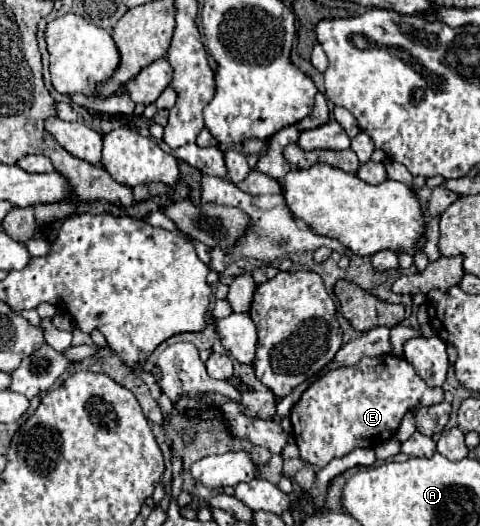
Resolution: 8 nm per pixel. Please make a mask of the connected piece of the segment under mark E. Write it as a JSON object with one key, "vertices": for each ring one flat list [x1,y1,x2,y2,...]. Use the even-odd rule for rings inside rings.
{"vertices":[[397,355,363,357,355,365,333,369,313,383,291,409,289,417,299,457,321,469,351,449,375,449,395,435,401,419,409,411,437,405,443,399,445,391,441,387,429,387,415,373,413,365]]}

